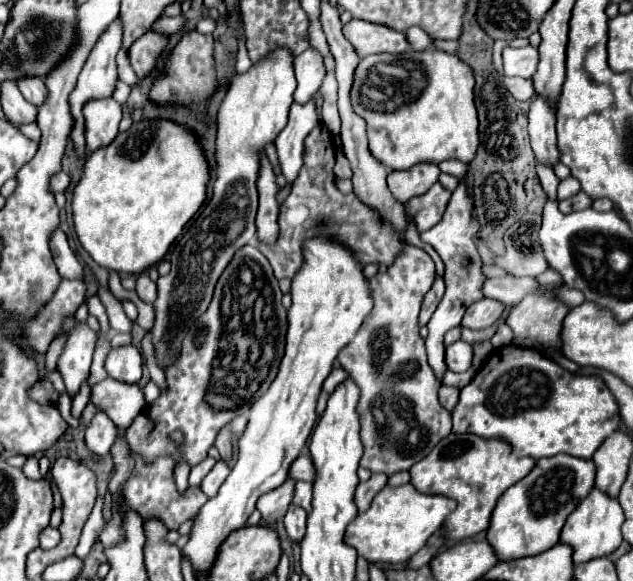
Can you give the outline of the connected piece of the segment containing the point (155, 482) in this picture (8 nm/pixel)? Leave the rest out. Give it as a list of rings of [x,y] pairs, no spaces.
[[[131,452],[131,458],[135,460],[131,476],[121,486],[121,490],[117,494],[113,494],[113,504],[111,504],[113,518],[109,520],[109,524],[105,526],[105,530],[99,536],[99,542],[103,546],[115,546],[115,544],[123,542],[123,514],[127,510],[141,514],[143,522],[155,518],[155,520],[161,520],[167,530],[177,530],[183,522],[191,520],[199,512],[199,508],[207,502],[207,496],[197,486],[189,486],[185,492],[177,490],[175,476],[173,476],[175,460],[171,456],[159,456],[153,462],[143,462],[143,458],[139,454]]]

